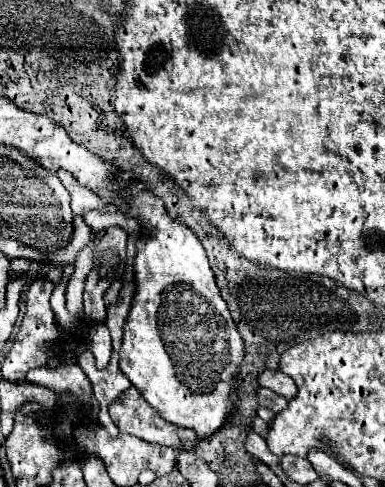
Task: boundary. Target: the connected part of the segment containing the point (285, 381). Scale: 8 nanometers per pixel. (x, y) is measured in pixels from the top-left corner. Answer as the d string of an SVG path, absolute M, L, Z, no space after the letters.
M265 370L259 376L259 384L265 386L265 388L271 388L273 392L277 392L279 396L283 396L287 400L293 400L295 398L295 392L297 392L295 382L287 374L283 374L279 370Z

